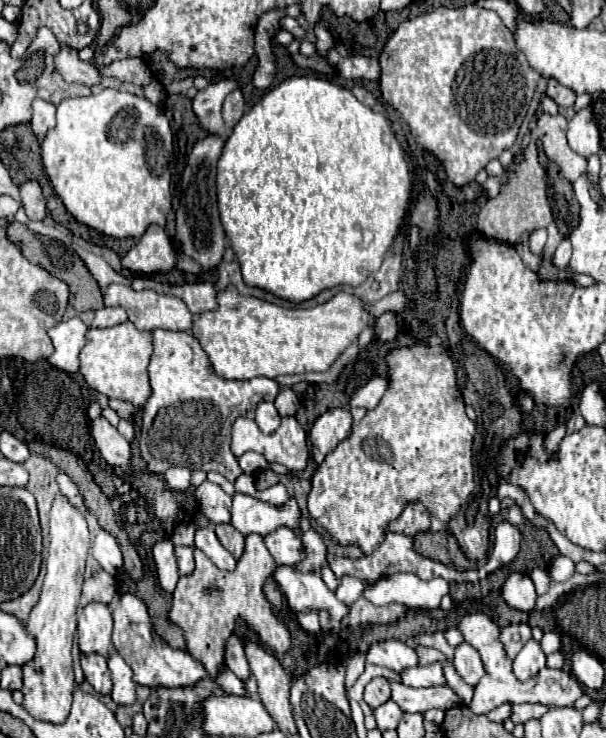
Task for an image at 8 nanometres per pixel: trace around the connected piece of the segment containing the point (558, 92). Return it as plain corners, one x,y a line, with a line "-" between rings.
549,80
547,84
547,96
551,96
559,106
573,106
575,104
575,92
567,86
561,86
557,80

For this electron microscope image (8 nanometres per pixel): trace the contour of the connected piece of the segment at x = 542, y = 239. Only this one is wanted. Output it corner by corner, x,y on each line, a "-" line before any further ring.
539,229
531,234
529,247
532,253
538,256
542,256
544,246
547,241
547,236
546,229

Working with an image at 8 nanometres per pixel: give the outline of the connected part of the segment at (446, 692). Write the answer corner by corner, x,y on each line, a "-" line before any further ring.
389,680
391,686
391,699
399,704
403,712
427,712
431,708
449,710
449,706
461,704
457,694
447,686
431,686
431,688
409,688
401,682

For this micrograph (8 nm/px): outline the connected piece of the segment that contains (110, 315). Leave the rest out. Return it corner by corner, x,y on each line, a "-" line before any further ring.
99,308
95,312
93,328
111,328
121,322
127,322
127,312
123,308

